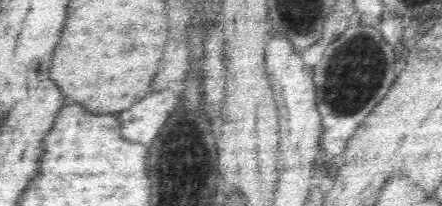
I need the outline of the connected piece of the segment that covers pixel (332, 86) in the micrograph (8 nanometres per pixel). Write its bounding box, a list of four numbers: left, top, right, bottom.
[313,23,397,171]

